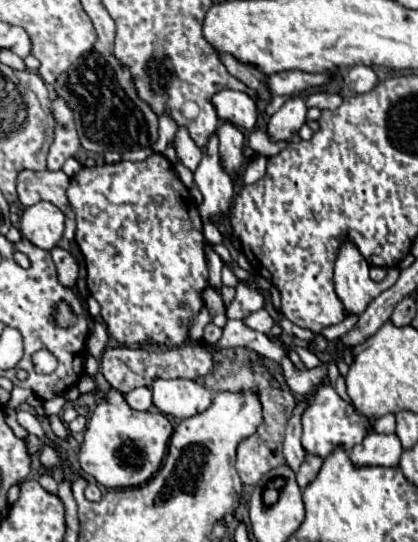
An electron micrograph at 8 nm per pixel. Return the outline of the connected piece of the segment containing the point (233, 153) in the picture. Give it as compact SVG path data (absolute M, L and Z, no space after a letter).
M223 123L217 129L217 137L219 137L221 165L233 177L233 181L237 181L241 165L245 161L245 155L243 155L243 133L235 125Z

